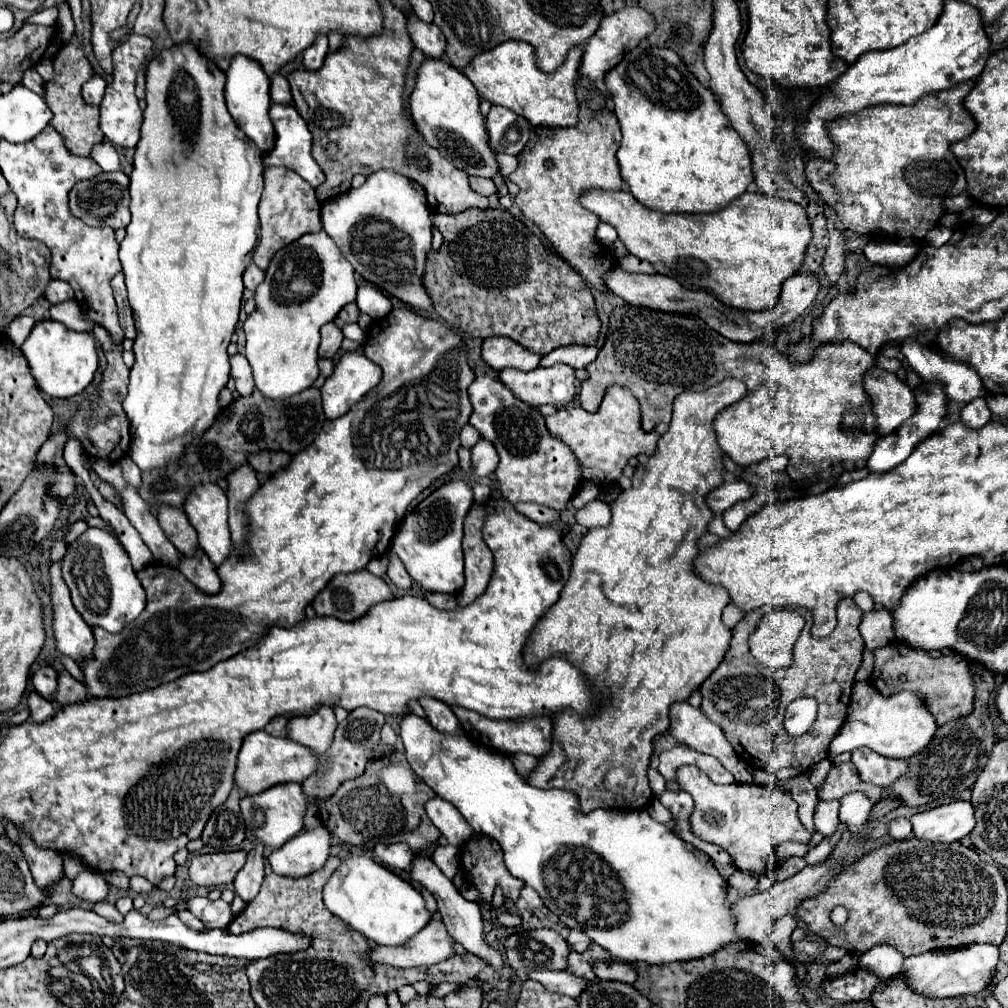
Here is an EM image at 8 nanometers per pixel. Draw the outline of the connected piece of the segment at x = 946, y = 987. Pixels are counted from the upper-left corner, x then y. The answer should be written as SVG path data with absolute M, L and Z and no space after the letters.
M971 944L963 948L945 948L935 952L925 952L919 956L905 958L903 974L907 976L909 984L921 992L923 996L947 998L947 996L965 996L981 992L991 978L995 976L999 960L999 950L993 944Z

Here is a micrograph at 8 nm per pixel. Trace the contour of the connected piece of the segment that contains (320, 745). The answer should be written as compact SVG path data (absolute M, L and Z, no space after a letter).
M321 706L311 716L293 716L287 724L287 738L307 744L307 748L315 748L315 752L323 754L335 736L337 718L331 706Z

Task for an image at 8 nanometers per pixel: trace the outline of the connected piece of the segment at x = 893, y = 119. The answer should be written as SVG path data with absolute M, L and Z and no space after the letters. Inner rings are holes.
M969 80L947 92L923 96L923 100L913 106L879 104L833 120L829 124L829 136L835 142L835 154L829 160L807 160L805 174L809 184L837 210L839 218L843 218L843 196L865 190L875 194L883 212L873 226L875 232L869 234L881 234L895 240L925 238L945 216L945 198L967 190L965 172L951 152L951 144L971 136L977 128L973 116L963 108L963 100L973 86L975 82ZM915 180L921 180L921 196Z

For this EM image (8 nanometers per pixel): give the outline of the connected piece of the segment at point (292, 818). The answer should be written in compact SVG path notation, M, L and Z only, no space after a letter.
M277 784L275 788L241 798L241 816L245 826L269 848L281 848L287 840L301 832L305 828L305 812L307 798L301 790L301 784Z

